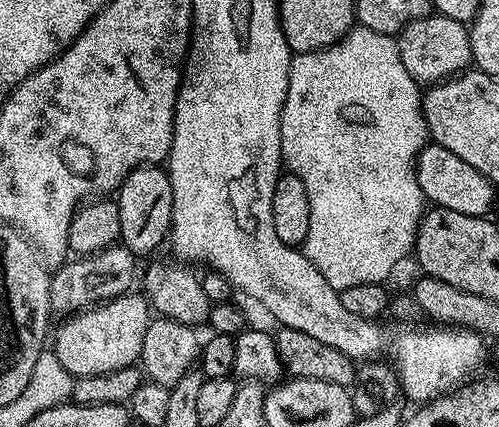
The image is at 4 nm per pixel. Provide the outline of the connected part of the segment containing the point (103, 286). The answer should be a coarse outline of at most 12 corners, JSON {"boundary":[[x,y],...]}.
{"boundary":[[122,244],[51,274],[52,311],[120,298],[136,281]]}

